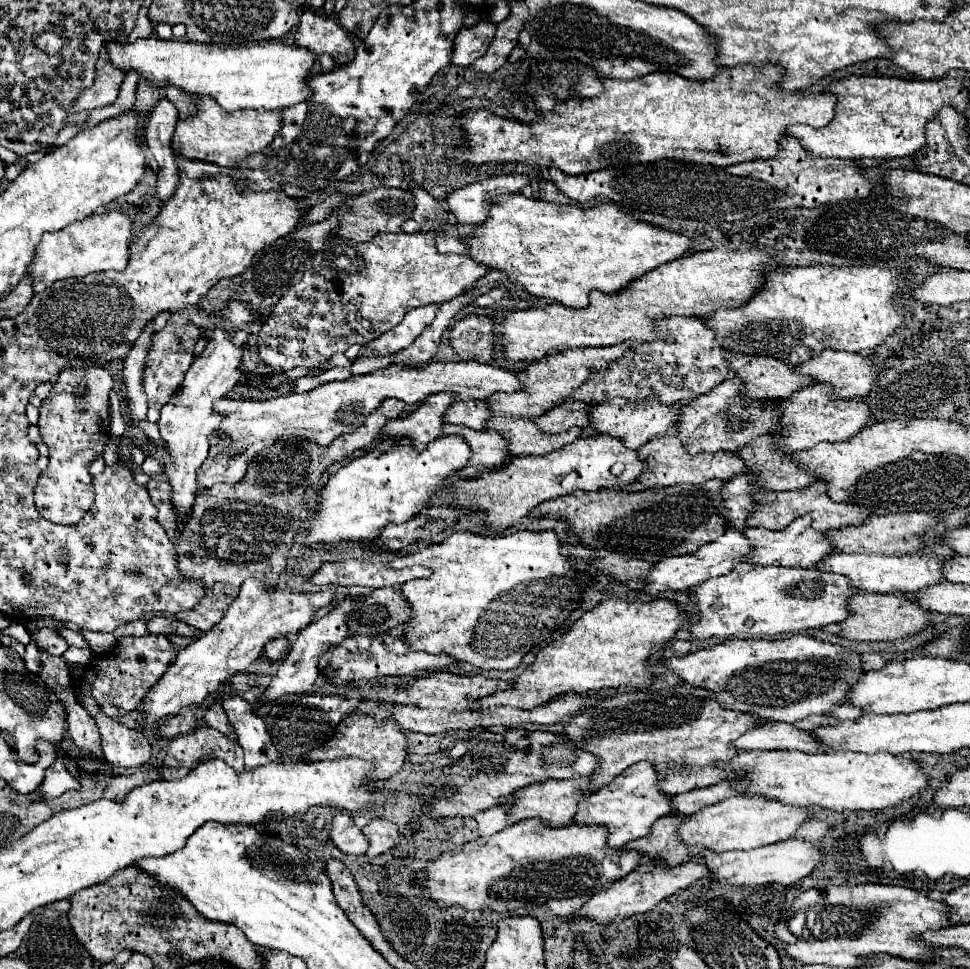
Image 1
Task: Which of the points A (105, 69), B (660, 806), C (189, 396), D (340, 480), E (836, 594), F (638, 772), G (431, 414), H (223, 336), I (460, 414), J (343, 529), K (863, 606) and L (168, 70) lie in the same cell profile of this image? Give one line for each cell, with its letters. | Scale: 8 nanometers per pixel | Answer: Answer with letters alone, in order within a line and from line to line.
A
B F
C H
D J
E
G
I
K
L

